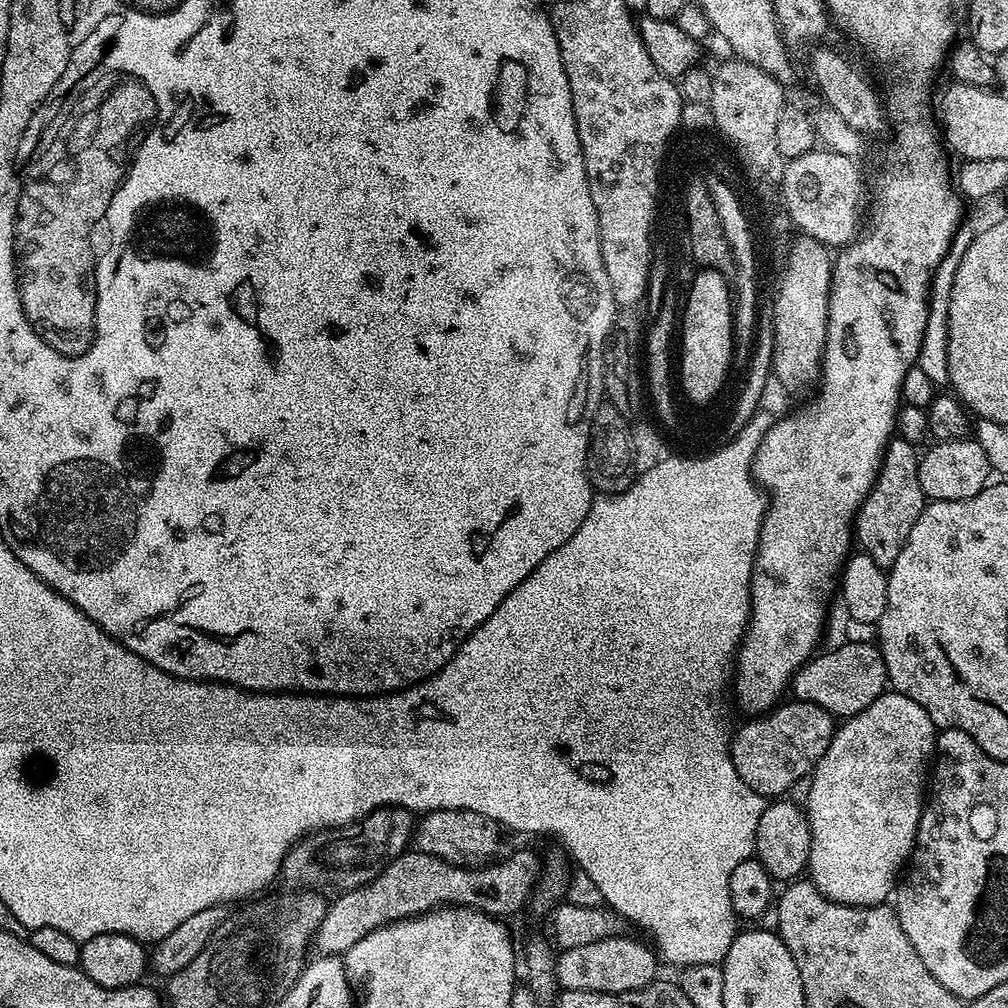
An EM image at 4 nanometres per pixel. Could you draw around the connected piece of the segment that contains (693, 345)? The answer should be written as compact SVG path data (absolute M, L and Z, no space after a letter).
M706 274L696 280L696 288L692 288L692 296L688 304L688 332L686 333L686 354L682 356L682 375L686 378L685 388L690 393L689 399L694 405L698 400L709 400L712 392L718 391L720 376L724 376L724 368L728 365L728 296L724 296L724 284L720 284L720 276Z

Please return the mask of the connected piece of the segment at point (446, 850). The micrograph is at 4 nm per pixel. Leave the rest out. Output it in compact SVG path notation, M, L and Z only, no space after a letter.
M443 808L425 812L419 817L414 828L414 844L419 851L451 864L463 868L484 868L504 859L506 847L504 848L503 835L505 836L502 825L486 818L486 814L461 808Z

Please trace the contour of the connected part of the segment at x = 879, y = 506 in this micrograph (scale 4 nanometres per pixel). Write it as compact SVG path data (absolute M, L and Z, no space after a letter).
M899 438L889 440L872 489L856 514L854 536L859 551L869 555L885 570L898 562L898 554L902 554L902 546L906 546L906 538L910 538L910 530L914 530L914 522L918 522L926 503L924 491L918 482L919 465L917 445Z

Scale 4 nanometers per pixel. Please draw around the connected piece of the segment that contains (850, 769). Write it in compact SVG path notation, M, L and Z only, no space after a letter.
M895 690L885 691L883 696L879 696L877 700L870 702L870 706L866 706L866 710L847 717L837 727L836 734L832 737L826 754L822 754L822 758L816 763L810 777L812 785L808 788L808 804L806 803L808 825L812 835L810 838L810 858L808 859L806 872L813 886L826 899L832 900L835 904L849 904L855 908L869 908L875 904L885 903L893 895L898 884L898 877L905 865L909 863L912 849L916 846L916 827L920 824L920 814L924 811L926 803L926 768L924 772L924 763L927 760L929 763L933 759L937 735L938 729L933 724L930 714L926 714L926 710L922 706L918 706L918 702L914 702L914 698L906 698L906 694Z

